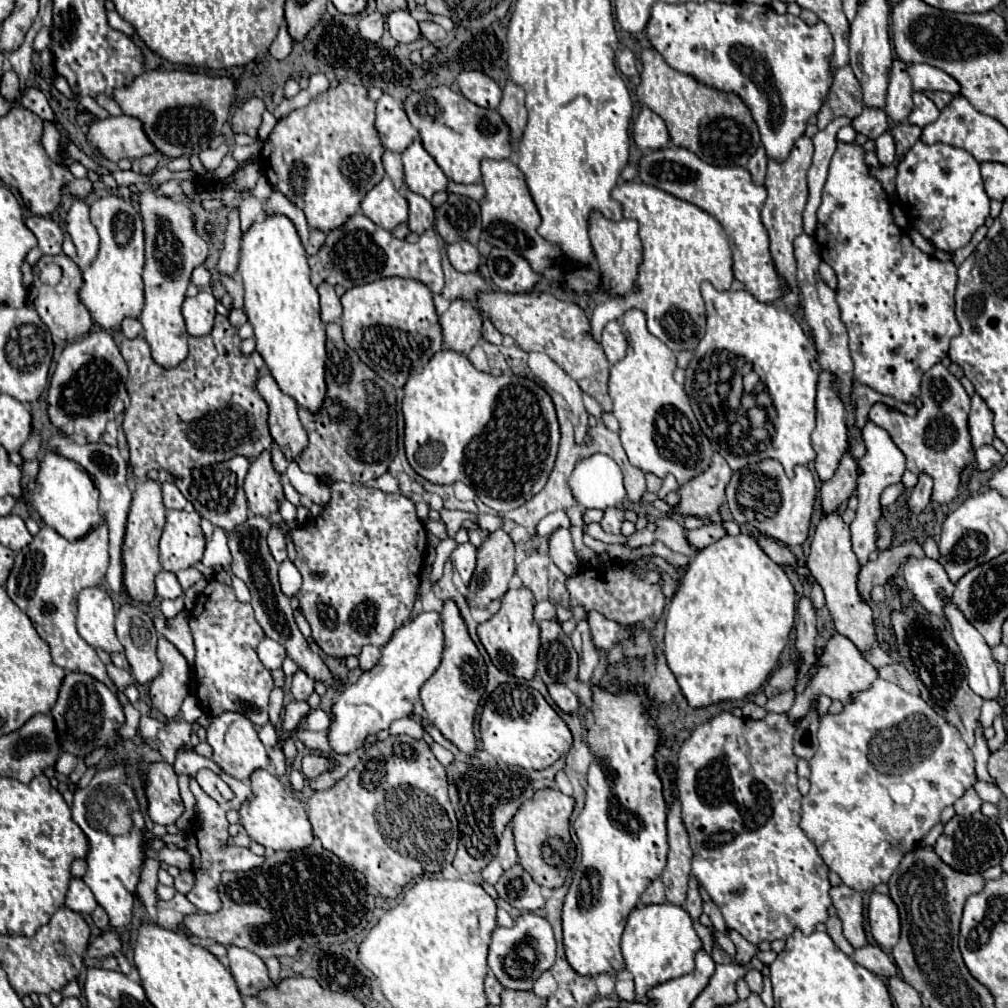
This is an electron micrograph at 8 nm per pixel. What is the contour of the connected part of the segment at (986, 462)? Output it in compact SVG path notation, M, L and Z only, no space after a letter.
M991 445L979 449L979 451L975 453L975 459L977 459L979 471L989 471L989 469L993 469L993 467L997 467L997 465L1001 463L1001 455L999 455Z

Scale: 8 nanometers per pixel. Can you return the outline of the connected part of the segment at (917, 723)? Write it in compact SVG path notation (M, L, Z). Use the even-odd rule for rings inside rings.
M877 679L869 689L865 691L859 691L859 693L853 693L853 701L851 703L845 703L843 705L843 711L837 713L837 715L831 715L827 713L821 723L819 723L819 749L817 753L813 755L811 759L811 775L809 775L809 781L811 781L811 789L809 793L803 797L803 815L801 815L801 829L807 833L807 837L815 843L819 855L823 857L823 861L827 863L827 867L831 871L835 871L843 885L855 889L855 891L871 891L875 885L879 883L887 883L889 877L893 875L893 871L897 869L901 857L911 851L929 831L935 823L939 823L939 815L941 815L941 809L945 809L947 805L953 805L965 789L973 787L975 783L975 761L973 761L973 753L971 749L967 747L967 743L961 739L961 733L955 725L951 725L947 719L943 719L943 715L939 715L933 707L929 707L921 697L915 697L911 693L905 693L901 691L897 685L891 685L889 681L883 681L883 679ZM903 787L905 791L909 791L907 797L901 797L897 799L897 789Z

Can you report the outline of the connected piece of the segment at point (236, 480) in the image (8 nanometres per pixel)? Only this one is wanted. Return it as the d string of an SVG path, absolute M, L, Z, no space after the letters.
M233 457L231 461L223 461L219 465L193 469L189 477L175 479L175 485L203 519L207 519L213 527L221 527L225 533L233 533L241 523L247 521L247 497L243 489L247 469L249 461L245 457Z

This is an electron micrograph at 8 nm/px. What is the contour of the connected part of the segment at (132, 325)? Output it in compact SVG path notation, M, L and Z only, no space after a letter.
M125 319L123 325L121 325L121 333L125 339L135 339L141 335L141 323L137 319Z

